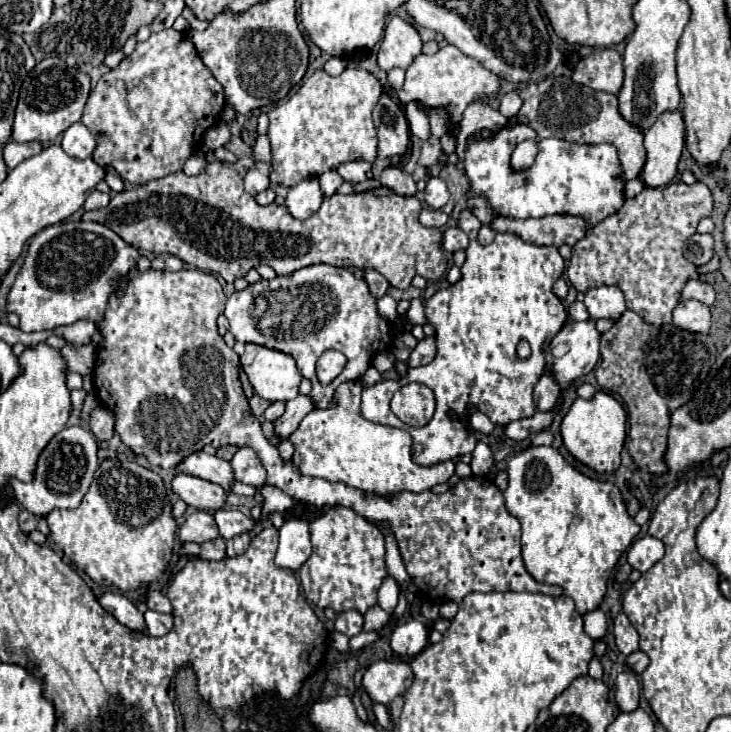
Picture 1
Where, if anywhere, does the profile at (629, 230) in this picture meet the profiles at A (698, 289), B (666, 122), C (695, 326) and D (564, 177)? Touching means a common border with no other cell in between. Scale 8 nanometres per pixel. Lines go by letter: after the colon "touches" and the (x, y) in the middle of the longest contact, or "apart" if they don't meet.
A: touches (684, 285)
B: touches (658, 186)
C: touches (673, 310)
D: touches (610, 215)

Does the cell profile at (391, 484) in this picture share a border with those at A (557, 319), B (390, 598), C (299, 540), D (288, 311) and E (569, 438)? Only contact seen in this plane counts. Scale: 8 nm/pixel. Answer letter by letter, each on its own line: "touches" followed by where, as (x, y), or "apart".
A: touches (404, 430)
B: apart
C: apart
D: touches (334, 393)
E: apart

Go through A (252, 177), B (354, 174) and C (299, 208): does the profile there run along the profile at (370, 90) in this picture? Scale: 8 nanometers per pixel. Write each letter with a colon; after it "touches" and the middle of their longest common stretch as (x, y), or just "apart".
A: touches (269, 172)
B: touches (354, 160)
C: touches (302, 180)

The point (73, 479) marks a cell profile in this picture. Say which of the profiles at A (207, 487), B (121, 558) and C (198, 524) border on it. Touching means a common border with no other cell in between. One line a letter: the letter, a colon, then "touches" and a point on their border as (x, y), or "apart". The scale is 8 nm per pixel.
A: apart
B: touches (80, 501)
C: apart

